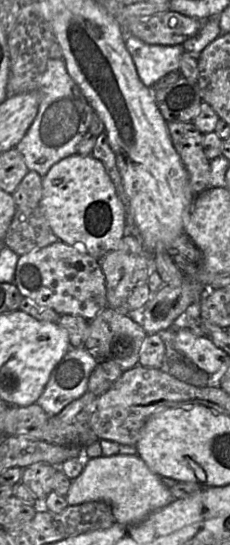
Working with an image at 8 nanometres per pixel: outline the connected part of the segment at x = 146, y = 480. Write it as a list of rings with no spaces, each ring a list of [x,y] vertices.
[[[113,455],[87,459],[83,471],[76,479],[72,480],[65,497],[69,506],[104,501],[111,506],[115,522],[122,525],[140,523],[151,512],[166,506],[174,499],[169,487],[162,482],[161,477],[153,473],[138,455]]]

